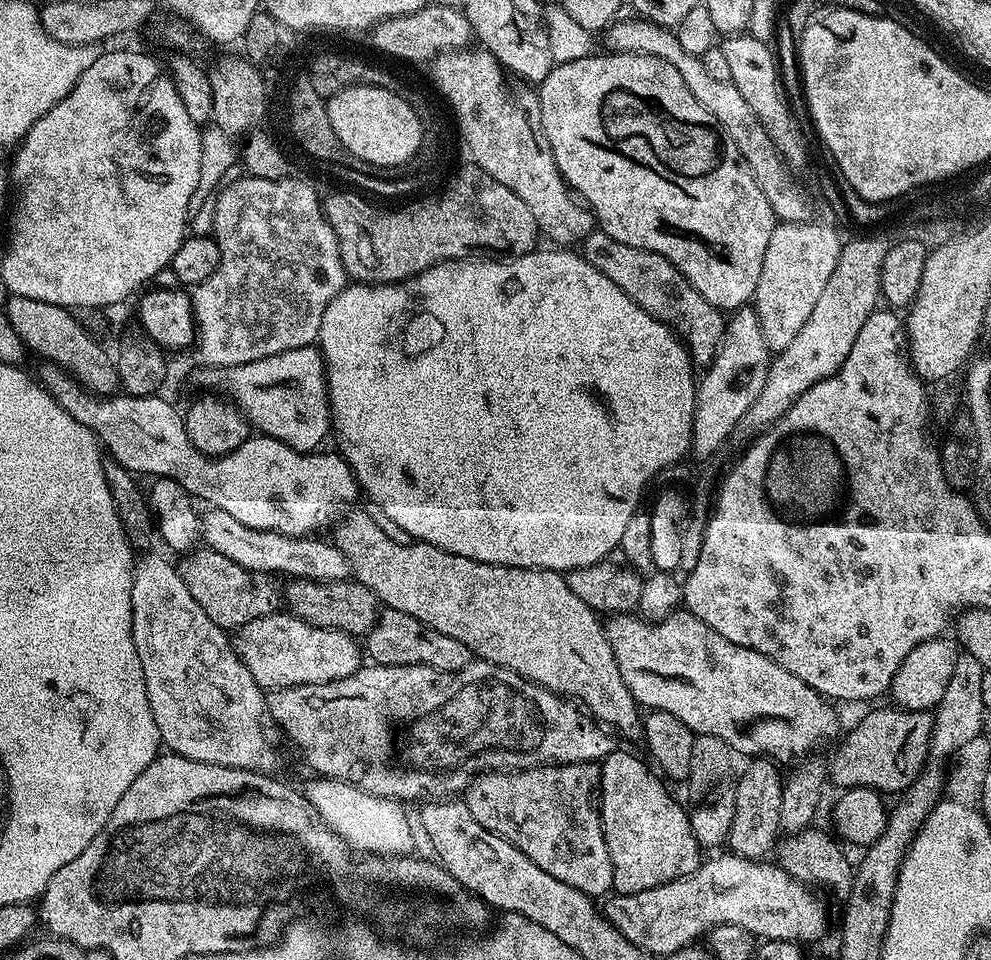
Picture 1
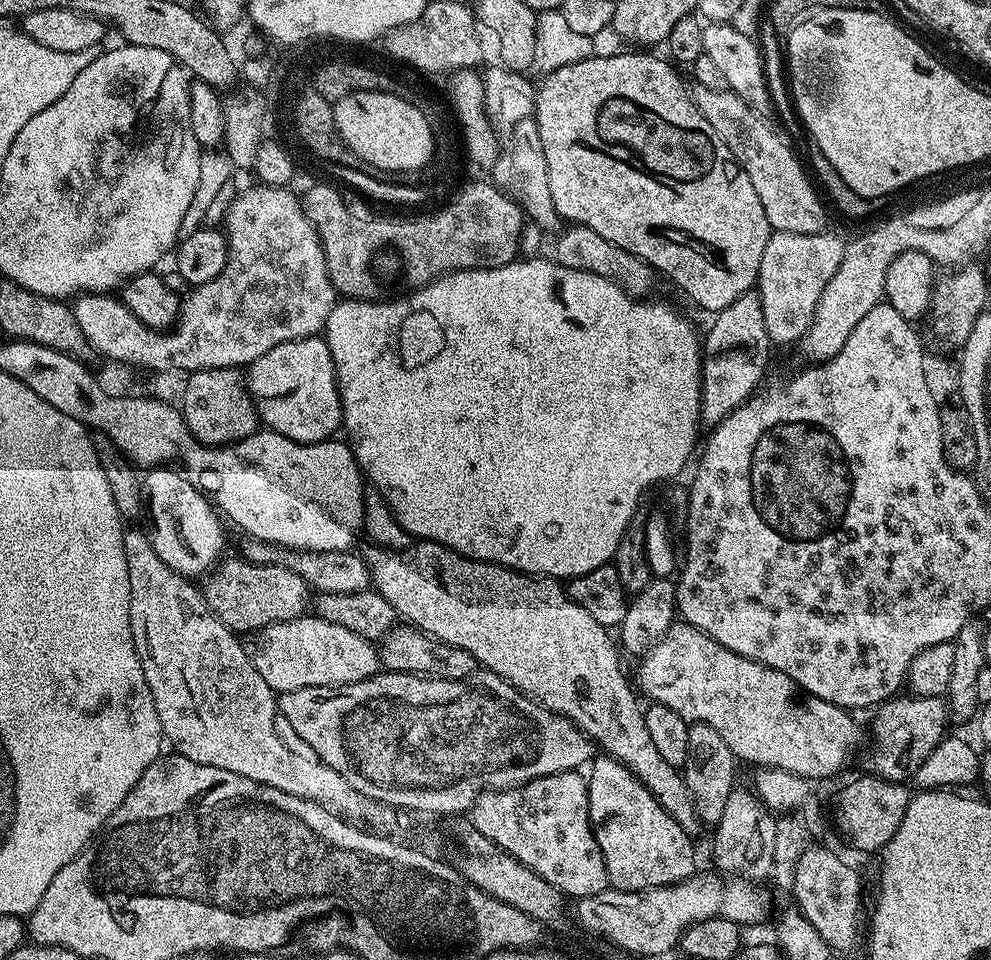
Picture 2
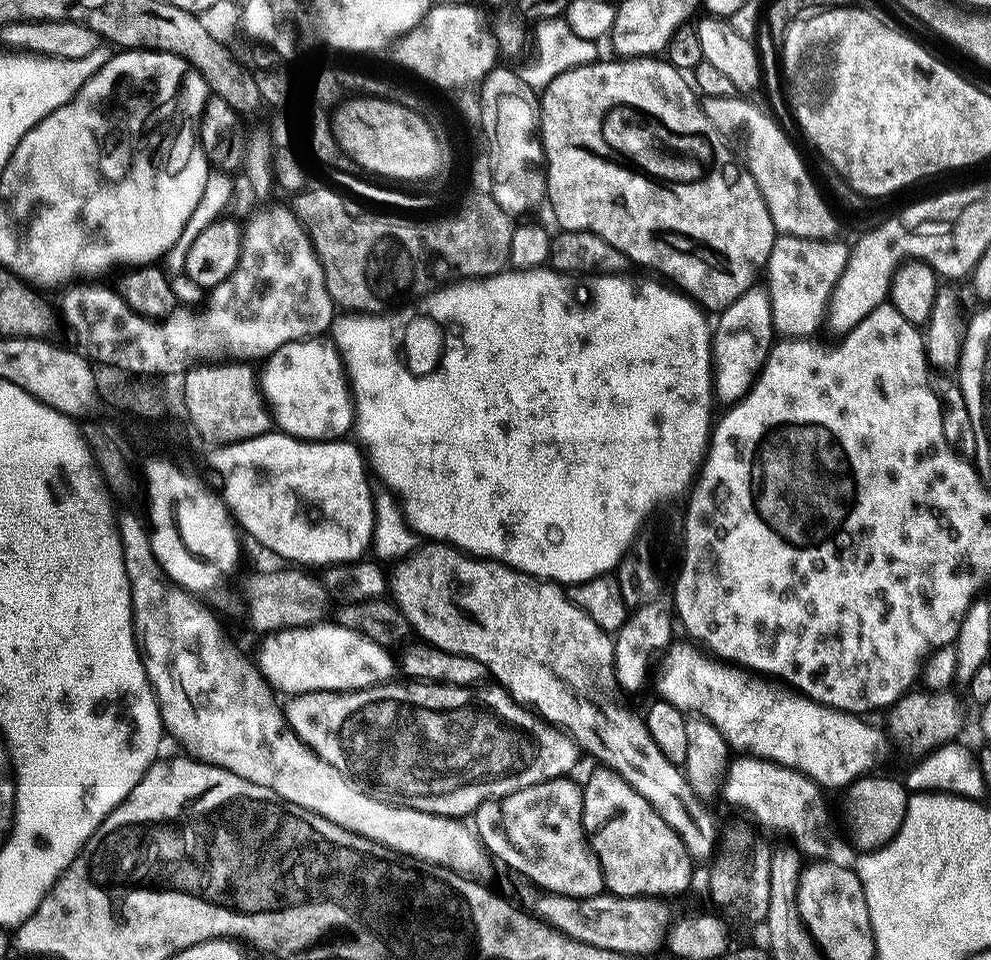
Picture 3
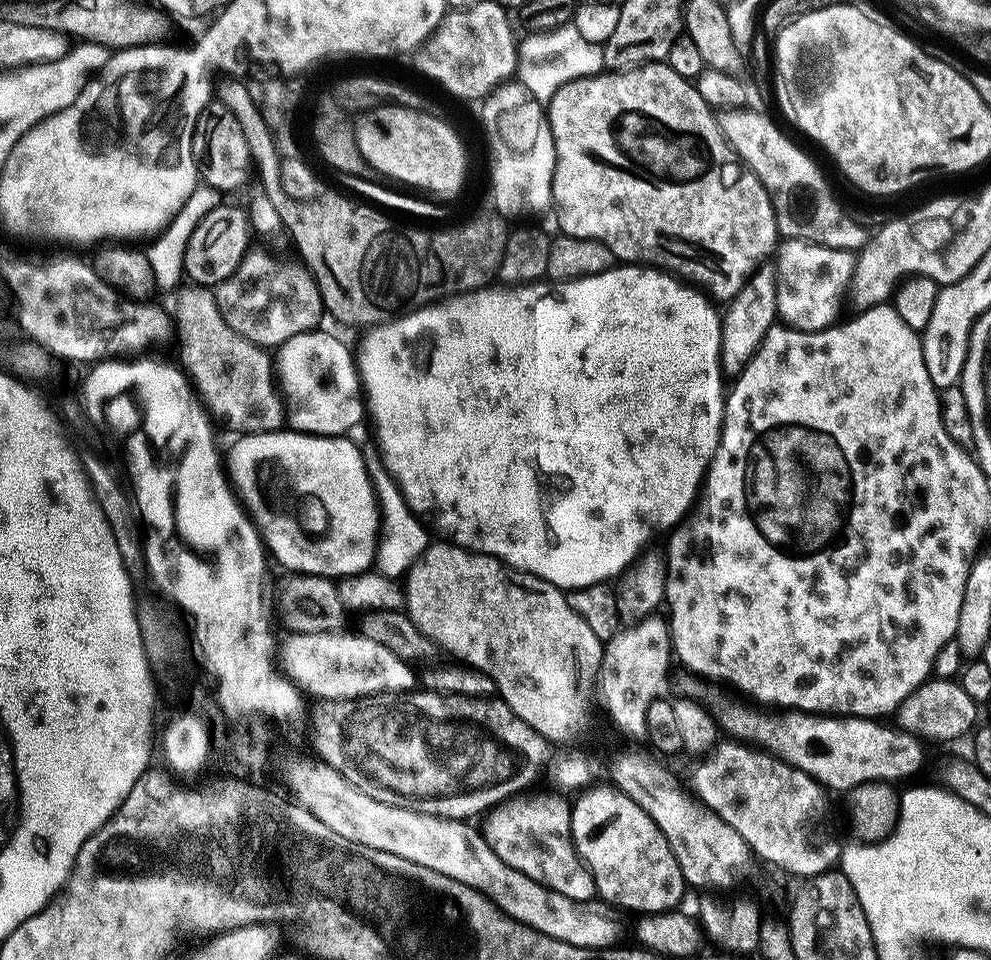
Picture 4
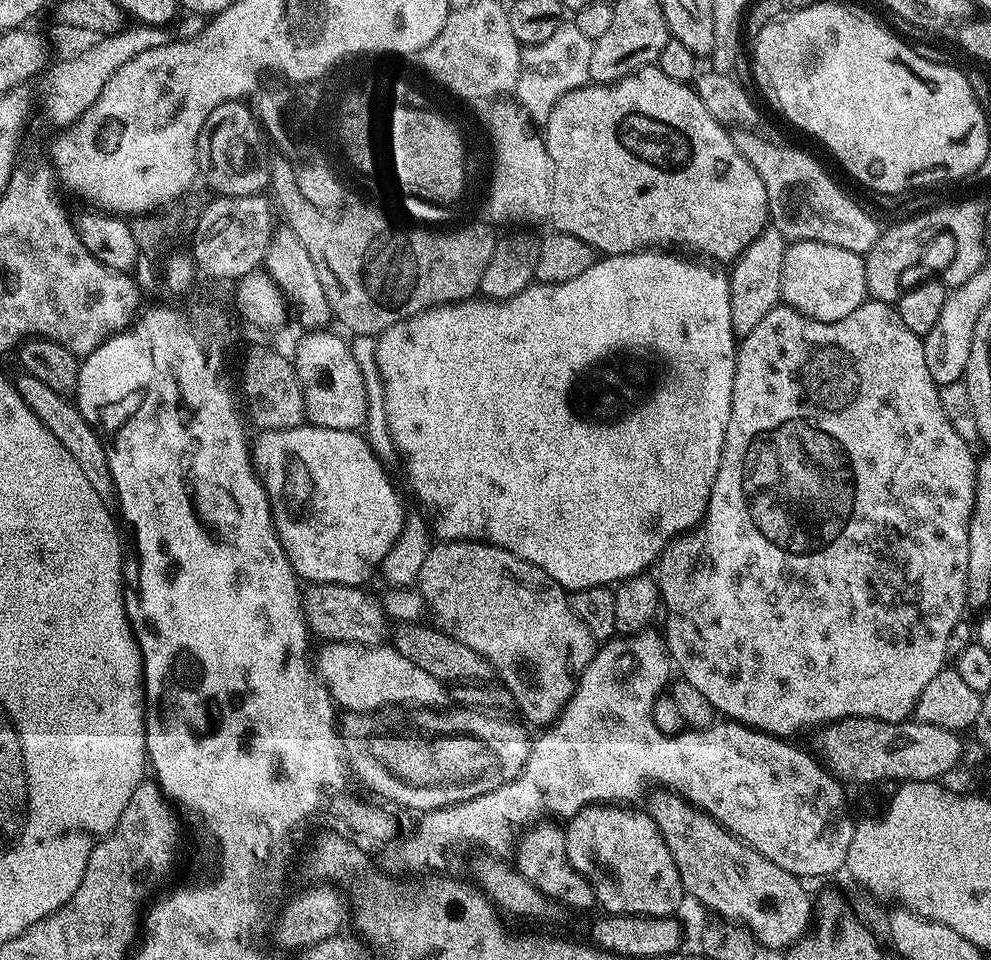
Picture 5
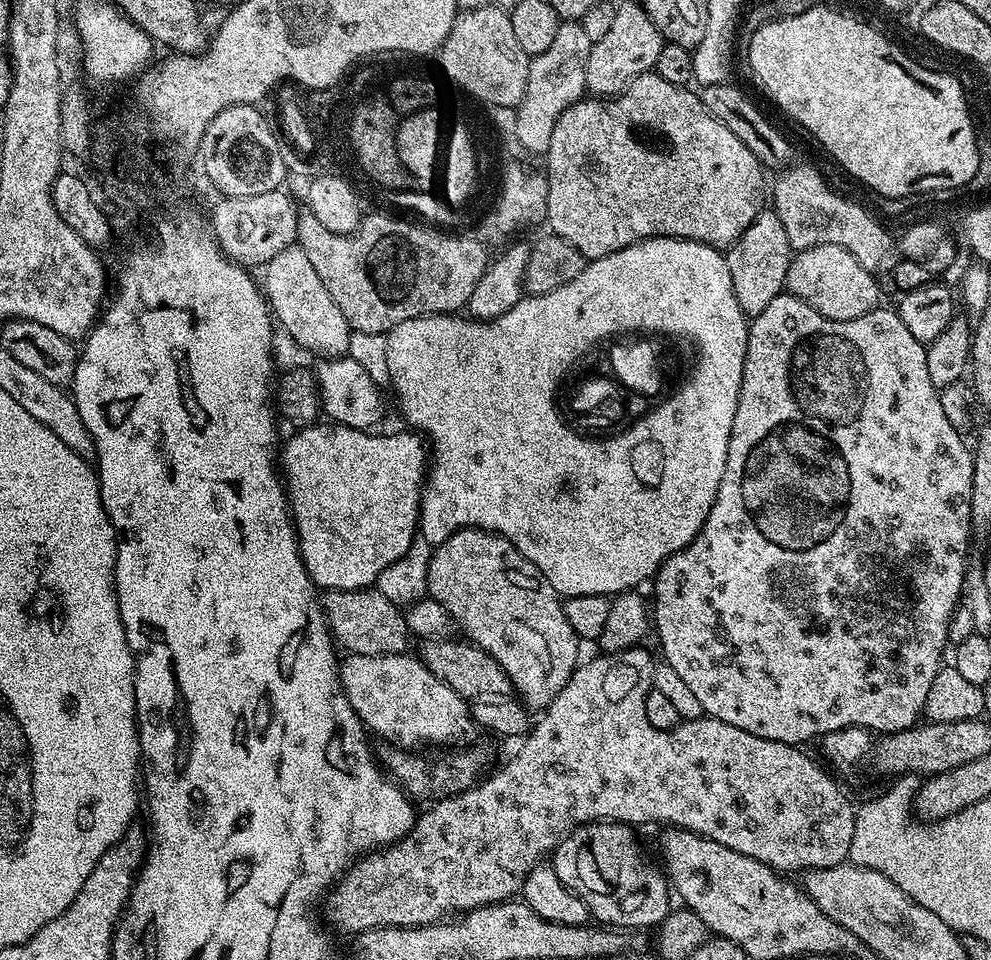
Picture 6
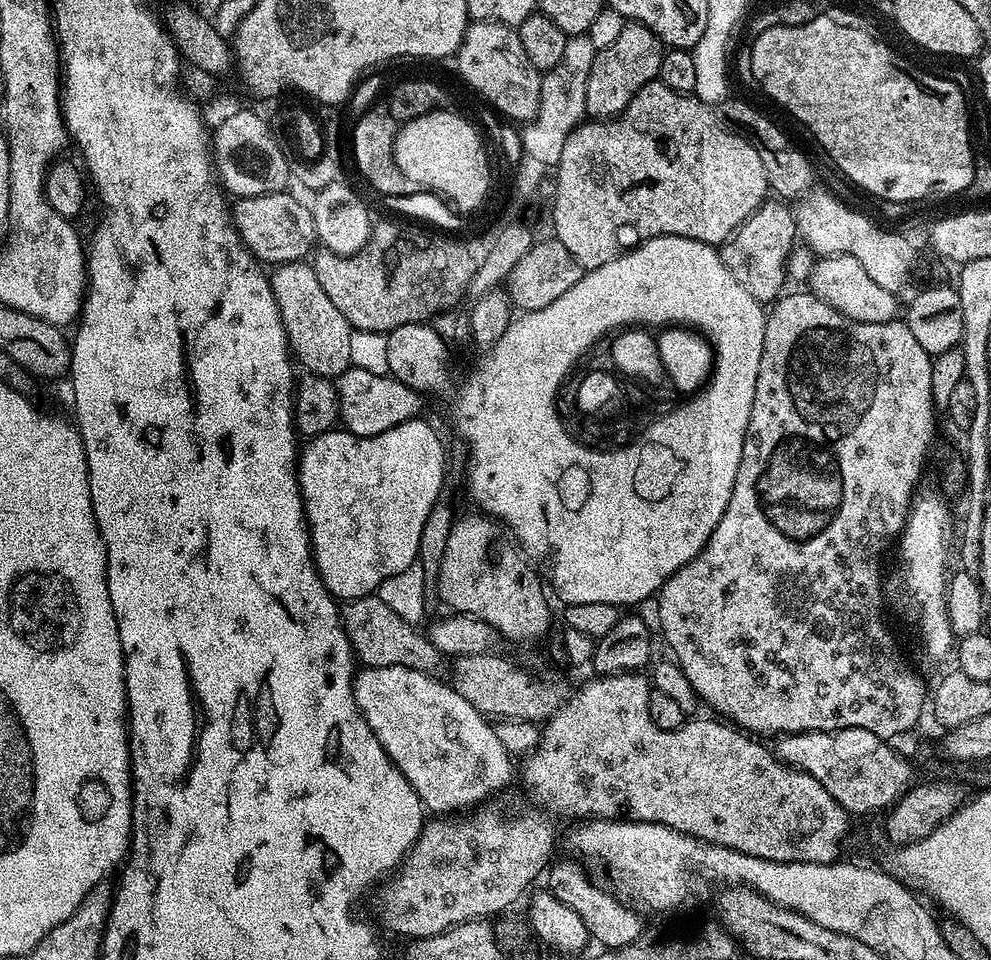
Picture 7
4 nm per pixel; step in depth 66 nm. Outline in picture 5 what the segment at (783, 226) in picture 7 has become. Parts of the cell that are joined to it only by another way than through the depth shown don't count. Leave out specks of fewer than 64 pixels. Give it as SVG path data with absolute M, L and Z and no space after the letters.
M766 230L735 263L736 270L732 274L733 284L732 288L730 284L730 295L732 298L732 330L737 337L743 338L750 335L754 328L762 322L762 318L766 318L766 314L770 314L770 310L781 303L780 279L782 278L785 247L786 241L779 232Z

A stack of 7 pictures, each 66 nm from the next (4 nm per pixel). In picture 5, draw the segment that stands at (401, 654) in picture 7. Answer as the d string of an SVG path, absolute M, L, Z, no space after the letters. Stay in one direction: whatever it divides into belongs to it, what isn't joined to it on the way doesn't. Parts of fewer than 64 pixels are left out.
M309 583L303 589L300 608L304 611L304 619L309 633L313 637L321 636L321 641L335 644L363 644L376 646L384 636L386 615L384 605L372 596L352 594L349 587L343 584Z

